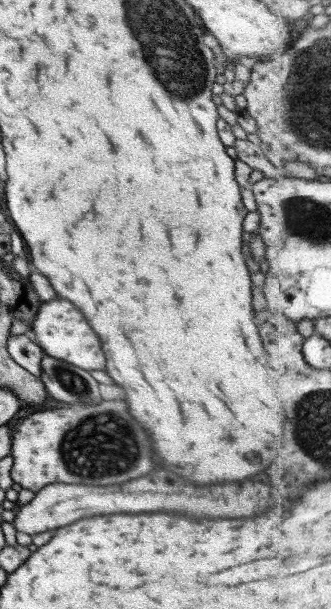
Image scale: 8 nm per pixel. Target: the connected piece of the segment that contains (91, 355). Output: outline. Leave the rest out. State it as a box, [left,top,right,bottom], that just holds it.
[30,298,104,371]

